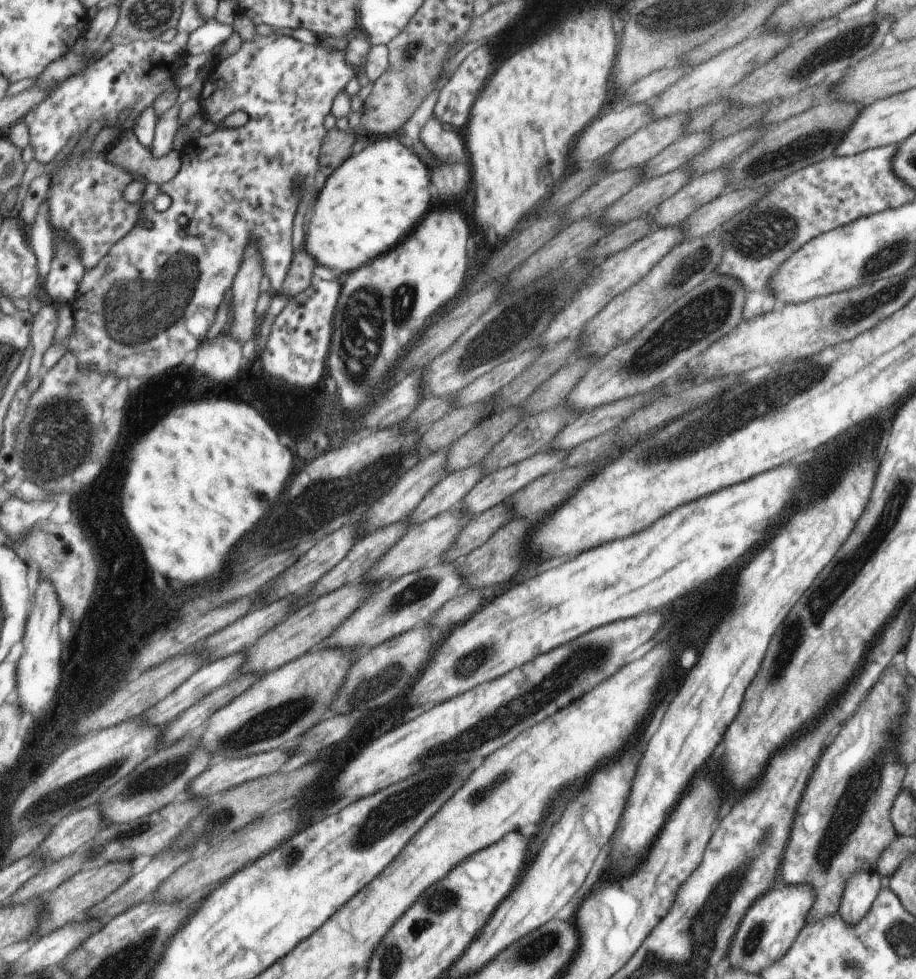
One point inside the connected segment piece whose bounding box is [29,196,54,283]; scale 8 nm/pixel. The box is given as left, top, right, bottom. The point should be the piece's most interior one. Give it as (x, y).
(41, 235)

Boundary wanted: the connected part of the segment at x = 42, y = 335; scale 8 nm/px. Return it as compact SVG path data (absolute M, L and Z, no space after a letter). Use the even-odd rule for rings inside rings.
M53 302L44 303L41 310L34 314L34 323L31 326L31 355L29 359L28 371L26 379L38 377L39 381L43 379L43 367L41 360L45 356L45 352L49 350L55 330L57 330L57 322L59 322L58 306Z

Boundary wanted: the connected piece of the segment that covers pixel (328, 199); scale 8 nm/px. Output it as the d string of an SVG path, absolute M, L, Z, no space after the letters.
M372 140L360 152L349 155L349 158L326 179L312 206L308 231L302 236L306 242L306 250L319 265L340 275L359 269L371 258L393 248L397 242L403 240L405 234L411 232L411 226L415 226L427 212L427 188L427 166L413 154L413 150L401 146L395 140Z

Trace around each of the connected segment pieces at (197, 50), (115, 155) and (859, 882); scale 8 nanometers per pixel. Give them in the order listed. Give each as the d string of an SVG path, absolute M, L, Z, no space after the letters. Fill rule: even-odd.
M207 21L201 28L190 34L188 53L197 56L203 52L213 50L221 42L225 42L233 34L232 25L224 25L218 21Z
M132 129L121 132L119 144L105 154L106 159L117 166L125 167L147 182L162 184L174 178L181 167L181 153L171 150L167 156L154 158L151 151L143 146Z
M861 871L844 882L839 913L845 922L855 924L863 918L880 889L880 877L876 871Z

